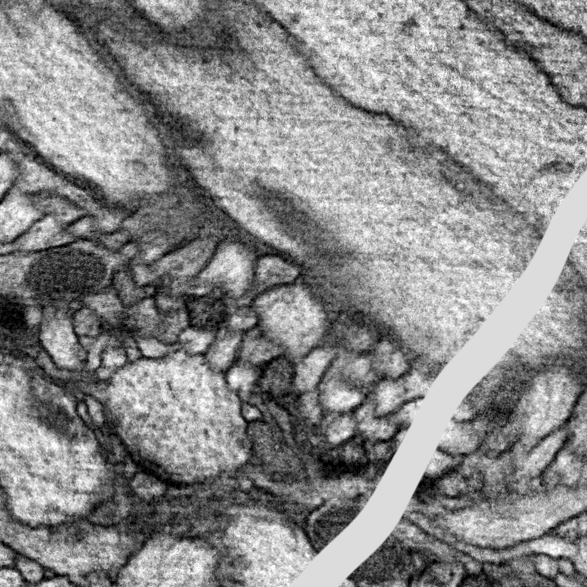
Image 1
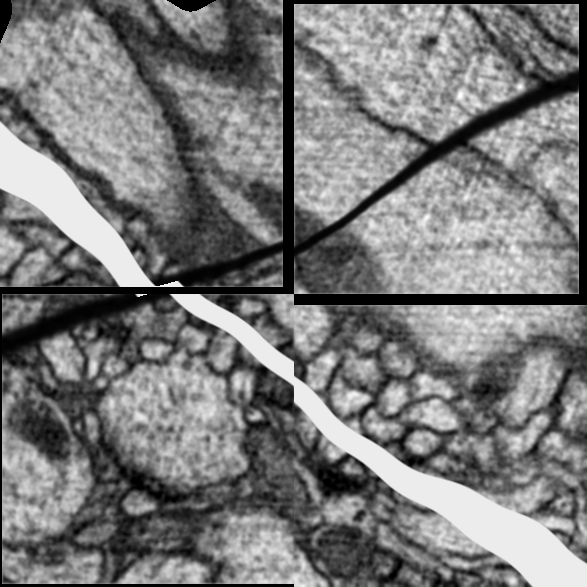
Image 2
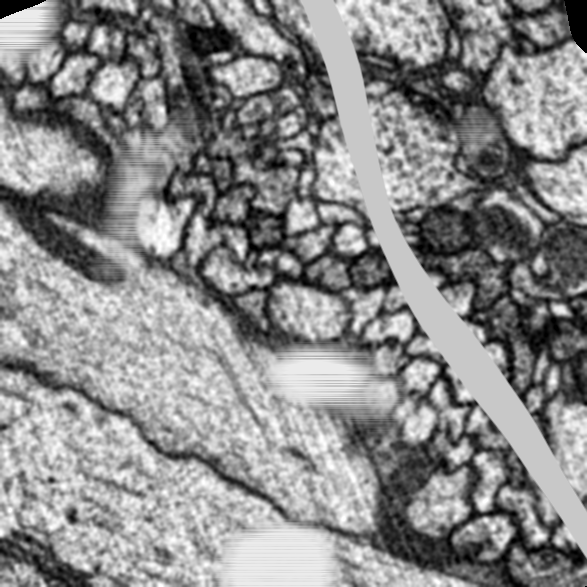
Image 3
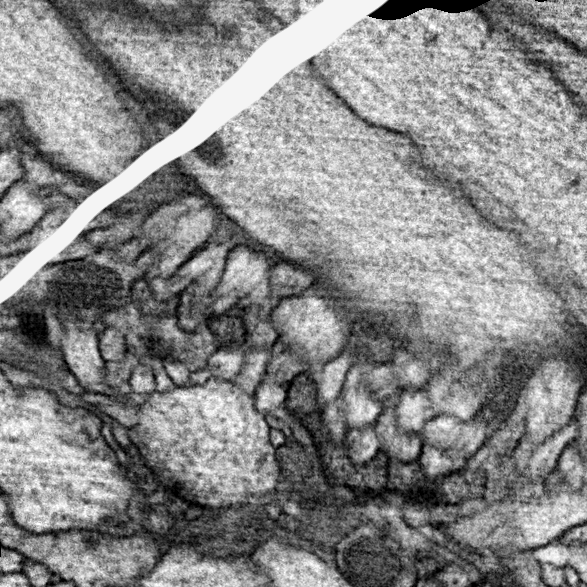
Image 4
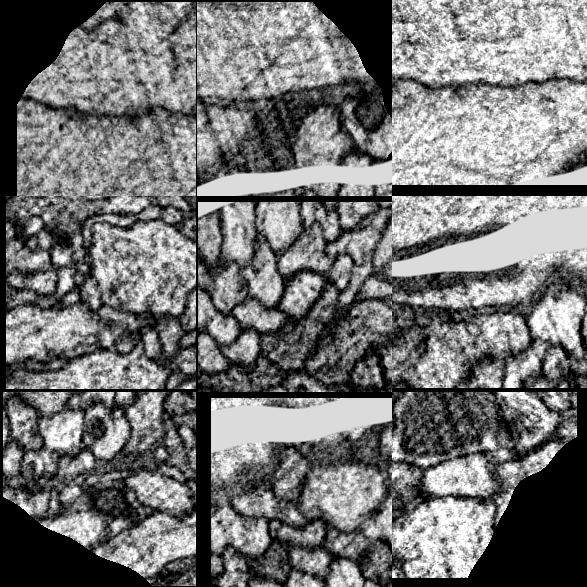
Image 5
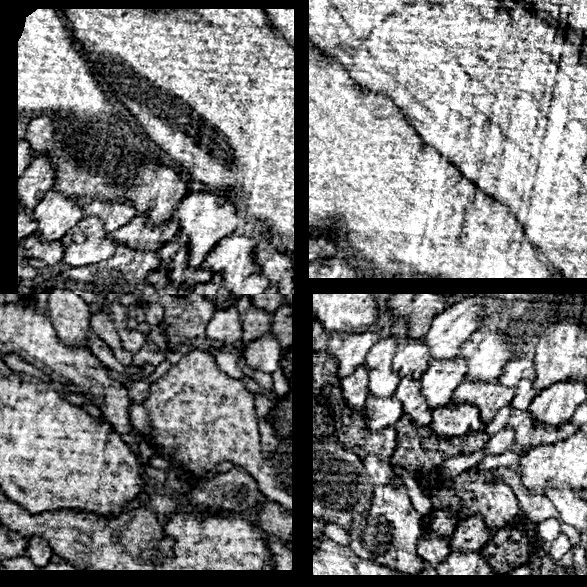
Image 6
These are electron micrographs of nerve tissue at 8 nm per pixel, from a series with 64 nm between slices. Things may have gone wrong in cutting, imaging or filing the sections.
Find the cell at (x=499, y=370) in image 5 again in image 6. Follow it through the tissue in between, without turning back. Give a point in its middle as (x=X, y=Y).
(x=115, y=216)

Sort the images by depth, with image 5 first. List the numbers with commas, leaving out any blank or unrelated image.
5, 6, 3, 4, 1, 2

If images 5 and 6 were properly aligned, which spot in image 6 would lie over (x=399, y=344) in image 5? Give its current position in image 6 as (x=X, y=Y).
(x=82, y=123)

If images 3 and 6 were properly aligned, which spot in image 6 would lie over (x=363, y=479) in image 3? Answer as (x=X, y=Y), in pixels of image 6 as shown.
(x=508, y=299)

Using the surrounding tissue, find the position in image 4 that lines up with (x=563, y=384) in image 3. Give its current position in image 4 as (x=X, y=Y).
(x=493, y=516)

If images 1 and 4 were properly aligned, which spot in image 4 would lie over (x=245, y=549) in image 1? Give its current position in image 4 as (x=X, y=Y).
(x=272, y=576)

